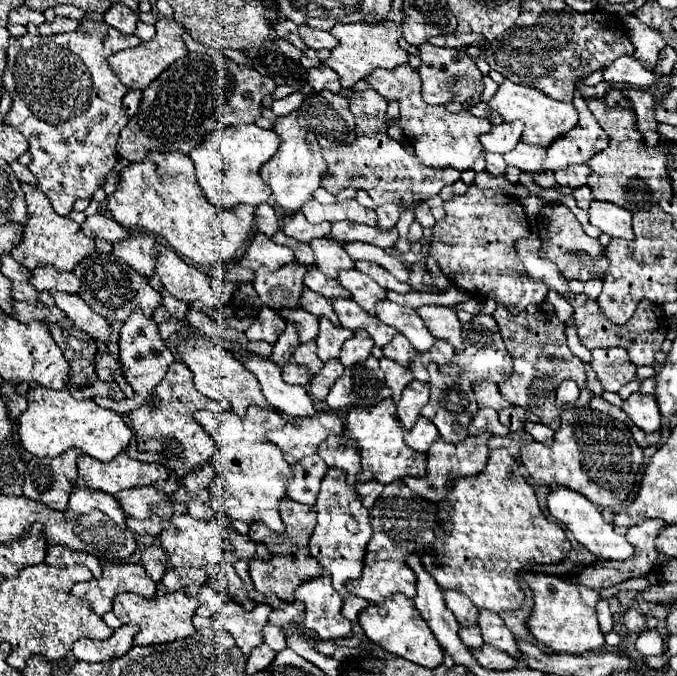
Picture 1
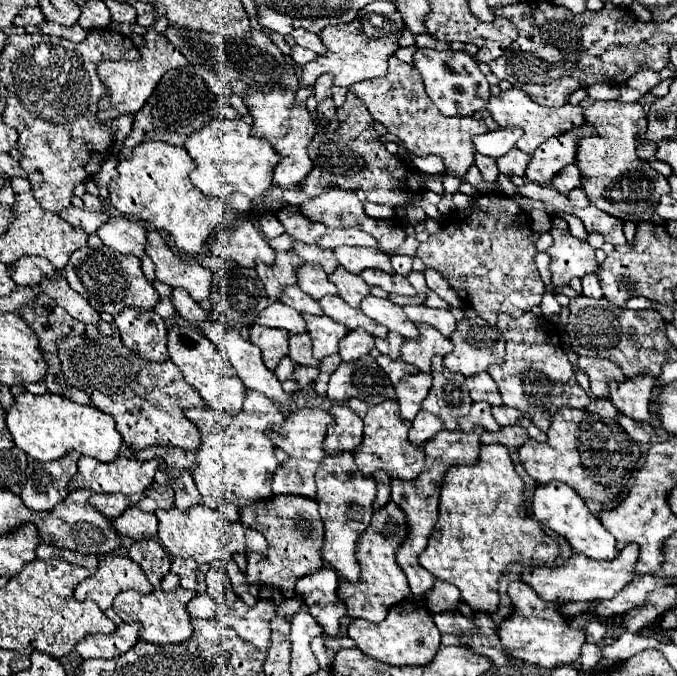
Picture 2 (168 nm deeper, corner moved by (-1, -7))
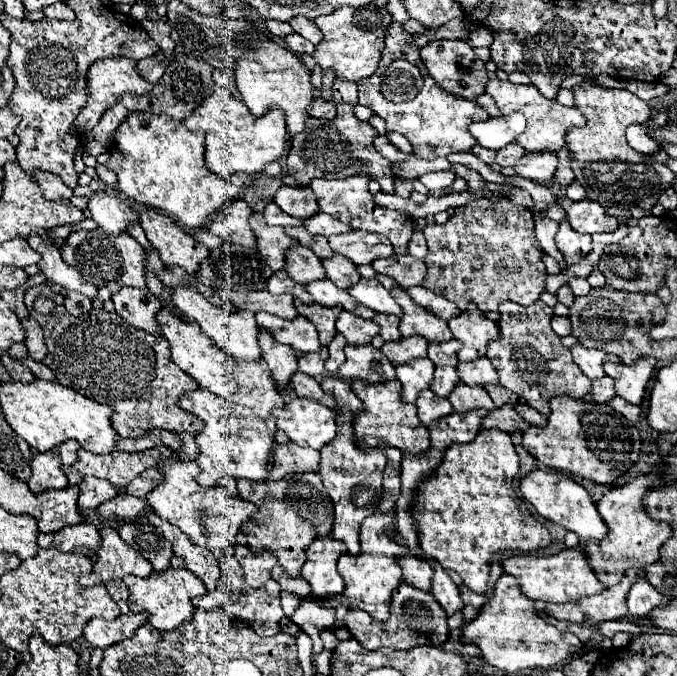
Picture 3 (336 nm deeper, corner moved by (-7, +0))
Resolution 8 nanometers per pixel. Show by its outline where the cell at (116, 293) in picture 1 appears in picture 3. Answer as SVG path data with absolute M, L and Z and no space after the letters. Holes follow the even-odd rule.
M103 229L93 231L75 231L69 233L65 245L61 247L63 259L73 265L85 281L91 281L97 287L109 287L117 293L121 287L139 287L145 289L145 249L129 235L109 235Z

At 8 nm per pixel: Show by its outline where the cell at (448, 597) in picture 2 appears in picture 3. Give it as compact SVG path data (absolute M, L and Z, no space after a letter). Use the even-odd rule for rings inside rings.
M405 553L399 559L399 567L403 569L403 581L407 581L409 585L423 589L423 591L431 591L431 565L423 559L419 559L413 553Z

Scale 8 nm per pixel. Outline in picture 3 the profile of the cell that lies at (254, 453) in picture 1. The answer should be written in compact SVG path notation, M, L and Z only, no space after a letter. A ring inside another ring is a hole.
M263 363L261 369L257 365L235 365L233 377L239 389L229 399L217 397L201 387L179 397L179 407L203 421L203 429L195 435L199 445L197 463L201 467L197 483L203 487L215 485L223 475L251 481L265 481L269 475L269 459L275 447L275 419L271 411L283 407L283 397L277 387L273 387L271 373Z

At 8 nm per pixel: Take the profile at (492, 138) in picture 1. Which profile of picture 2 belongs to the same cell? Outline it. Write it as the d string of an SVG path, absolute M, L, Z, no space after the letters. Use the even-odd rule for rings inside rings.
M511 126L511 128L499 128L495 132L487 132L481 136L473 138L473 144L479 154L491 156L491 158L501 158L509 150L515 148L515 142L521 138L521 128Z

